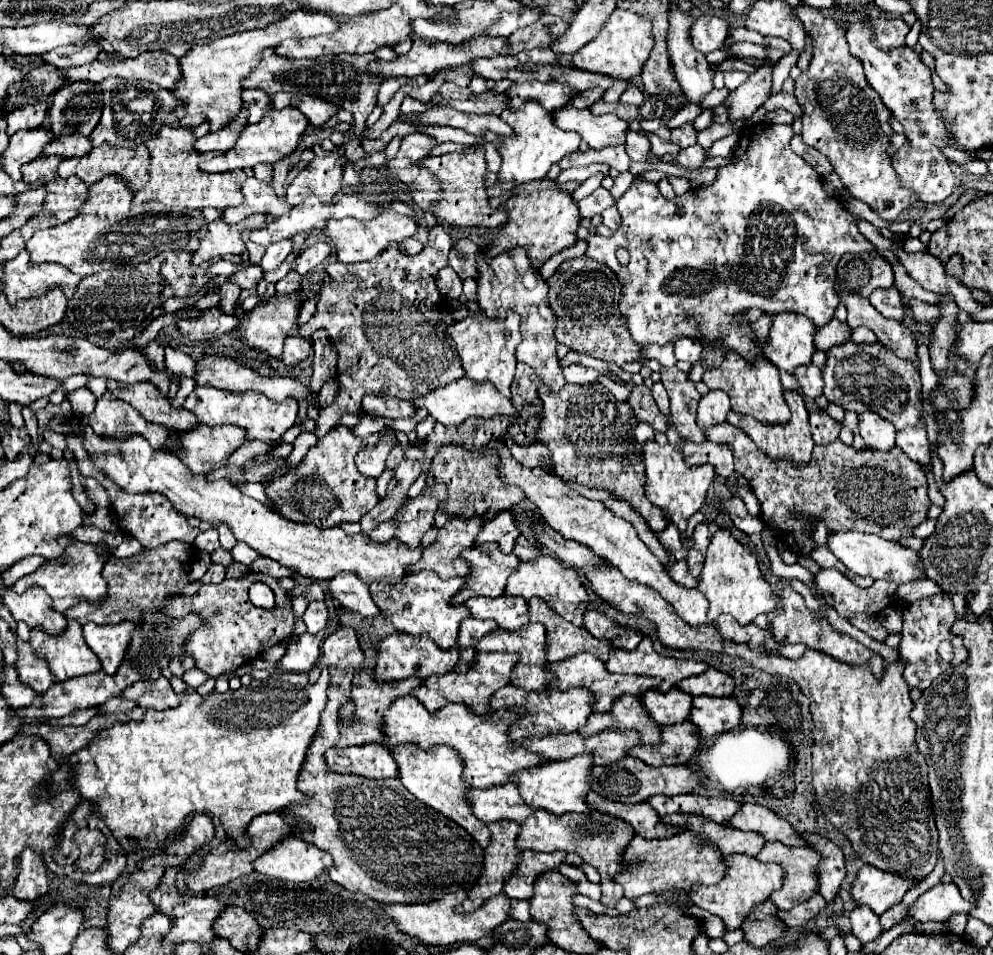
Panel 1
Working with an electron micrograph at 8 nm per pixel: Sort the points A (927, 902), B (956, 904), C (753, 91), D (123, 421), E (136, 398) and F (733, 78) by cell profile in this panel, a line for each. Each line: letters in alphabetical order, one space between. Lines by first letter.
A B
C
D
E
F

